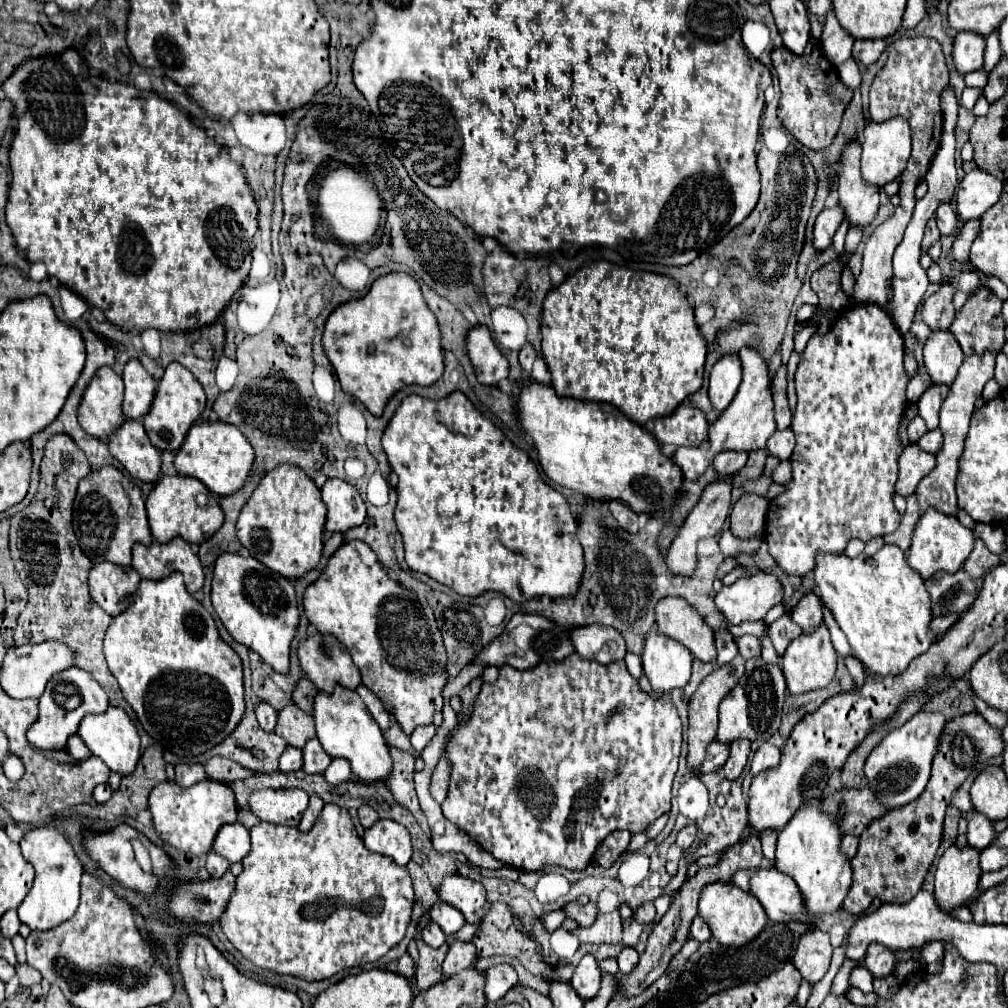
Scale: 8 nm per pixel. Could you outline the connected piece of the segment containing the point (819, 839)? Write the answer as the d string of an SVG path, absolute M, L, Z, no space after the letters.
M803 805L797 809L795 817L779 831L775 869L795 879L805 909L809 915L825 915L839 911L847 889L851 885L851 865L839 853L841 831L835 825L835 817L827 817L819 811L819 805Z

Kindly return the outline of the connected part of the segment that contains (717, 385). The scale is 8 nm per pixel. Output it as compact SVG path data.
M725 355L715 363L709 381L709 401L713 409L725 411L725 407L733 401L737 389L741 385L741 361L737 355Z

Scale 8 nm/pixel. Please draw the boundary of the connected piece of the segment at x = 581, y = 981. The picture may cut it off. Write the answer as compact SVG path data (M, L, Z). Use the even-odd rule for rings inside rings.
M585 955L579 961L579 965L571 977L571 985L579 993L579 997L585 1001L589 1001L597 995L599 985L601 985L601 971L599 971L599 965L593 955Z

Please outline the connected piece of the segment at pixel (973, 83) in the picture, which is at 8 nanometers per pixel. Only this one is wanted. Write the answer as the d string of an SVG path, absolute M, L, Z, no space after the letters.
M981 69L971 71L971 73L965 75L965 85L967 87L979 87L979 89L983 89L985 83L987 83L987 73L981 71Z

